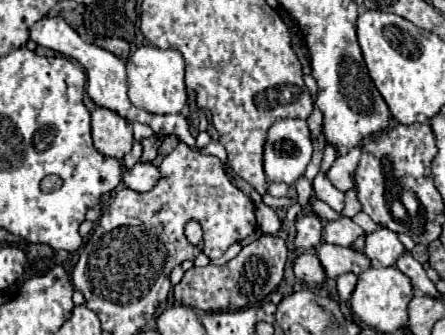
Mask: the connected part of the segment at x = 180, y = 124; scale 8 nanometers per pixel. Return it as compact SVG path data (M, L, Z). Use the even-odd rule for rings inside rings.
M46 16L42 20L38 20L32 28L30 28L30 40L34 40L38 46L46 46L54 52L60 52L60 54L66 54L74 60L78 60L84 70L86 70L86 94L92 98L92 102L100 108L106 108L106 110L112 110L116 114L120 114L122 118L126 118L128 122L142 122L142 124L148 124L156 134L162 134L162 136L168 136L172 132L176 132L182 140L186 140L190 146L196 146L194 138L190 136L188 132L188 122L180 116L180 114L164 114L164 116L156 116L156 114L150 114L146 110L140 110L136 108L130 100L128 100L128 94L126 94L126 66L124 62L114 56L112 52L96 46L96 44L88 44L84 42L60 16Z

